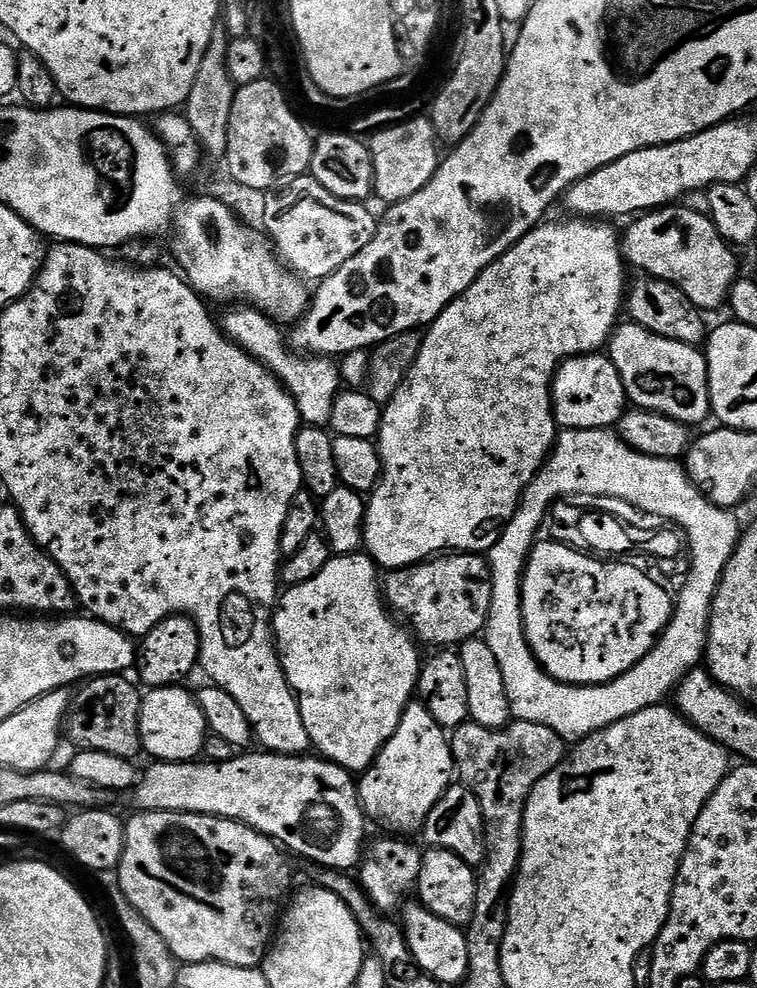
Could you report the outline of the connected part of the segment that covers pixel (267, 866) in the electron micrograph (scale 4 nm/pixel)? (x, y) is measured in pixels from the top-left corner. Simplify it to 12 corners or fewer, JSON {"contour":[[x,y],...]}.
{"contour":[[142,812],[118,886],[184,966],[260,968],[293,861],[241,820]]}

